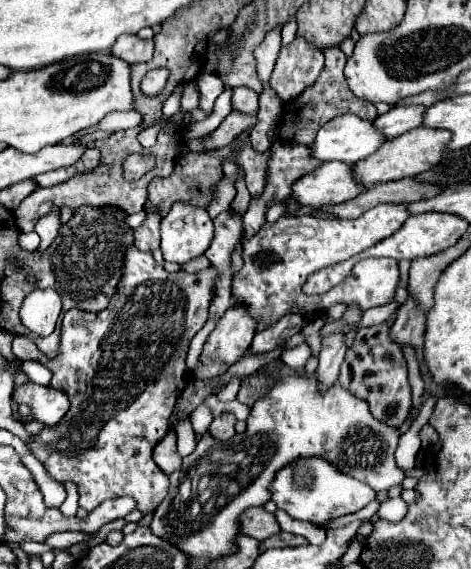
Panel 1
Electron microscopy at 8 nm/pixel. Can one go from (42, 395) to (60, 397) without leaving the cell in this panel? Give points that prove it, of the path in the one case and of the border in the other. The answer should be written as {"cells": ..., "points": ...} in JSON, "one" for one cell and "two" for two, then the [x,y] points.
{"cells":"one","points":[[48,407]]}

